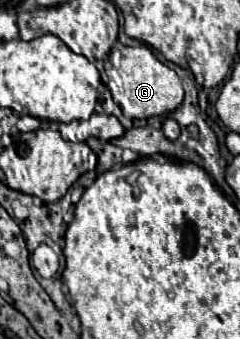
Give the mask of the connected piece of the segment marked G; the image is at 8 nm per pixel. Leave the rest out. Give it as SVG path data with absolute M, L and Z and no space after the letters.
M115 44L105 60L105 73L108 77L107 87L113 100L121 106L125 118L149 118L171 114L183 102L183 86L179 76L159 62L147 46L123 46Z

